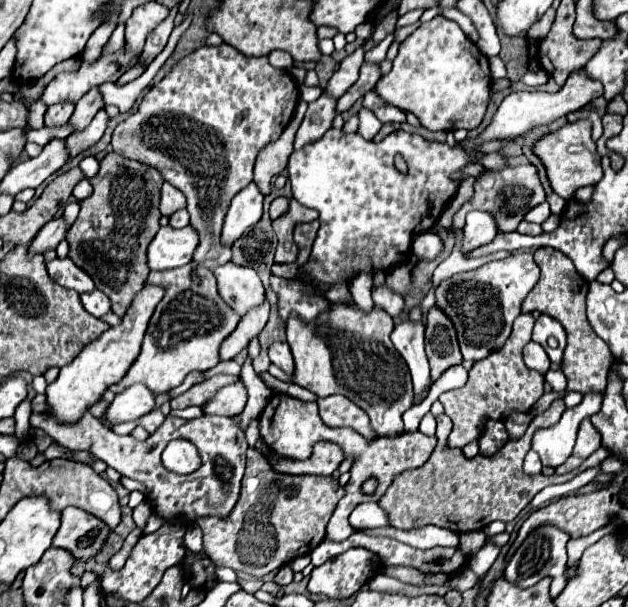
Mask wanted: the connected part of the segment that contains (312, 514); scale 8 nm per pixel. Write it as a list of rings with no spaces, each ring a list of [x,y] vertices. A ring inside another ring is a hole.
[[[253,447],[247,449],[247,471],[241,497],[227,519],[203,517],[197,525],[203,529],[203,547],[211,561],[237,573],[265,577],[281,569],[295,557],[313,551],[325,537],[325,525],[333,515],[343,487],[335,477],[323,475],[283,475],[265,463],[265,455]],[[275,483],[279,493],[275,503],[265,503],[265,489]]]

